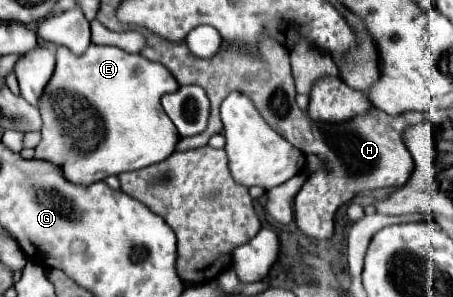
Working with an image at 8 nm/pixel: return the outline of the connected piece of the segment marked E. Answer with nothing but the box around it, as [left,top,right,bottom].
[36,44,180,186]

